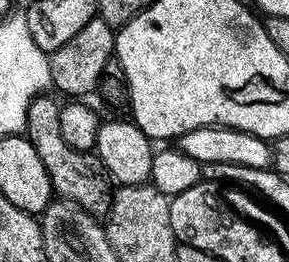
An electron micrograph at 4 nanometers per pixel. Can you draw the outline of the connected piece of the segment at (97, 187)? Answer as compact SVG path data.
M42 94L31 102L31 106L27 110L24 135L28 136L30 142L35 146L35 151L39 154L39 158L43 161L43 166L51 178L53 191L60 199L69 200L95 218L108 217L109 208L113 204L114 181L96 154L80 152L67 146L59 122L61 104L56 95L53 95L54 97L49 95Z

